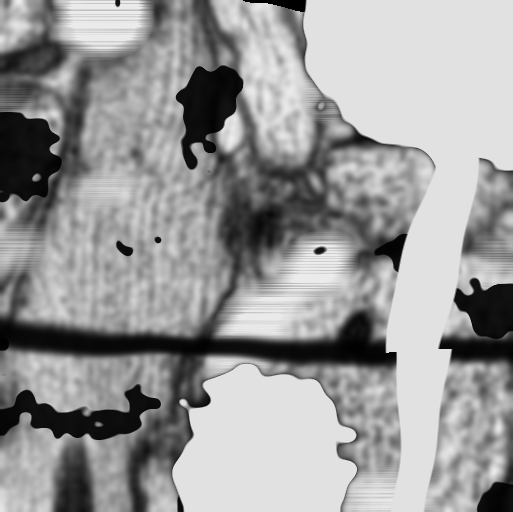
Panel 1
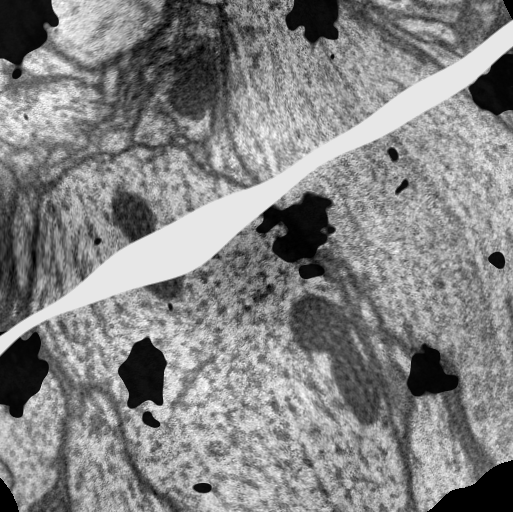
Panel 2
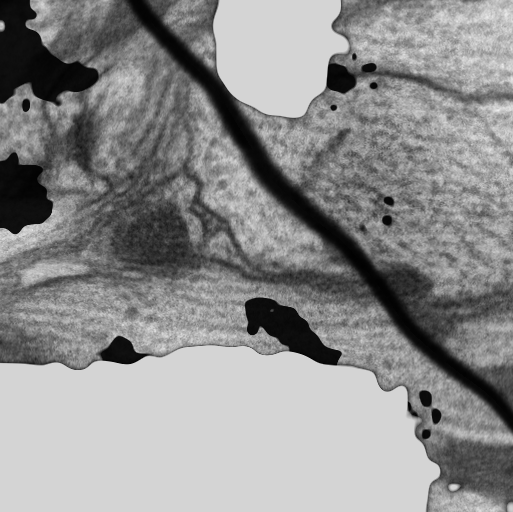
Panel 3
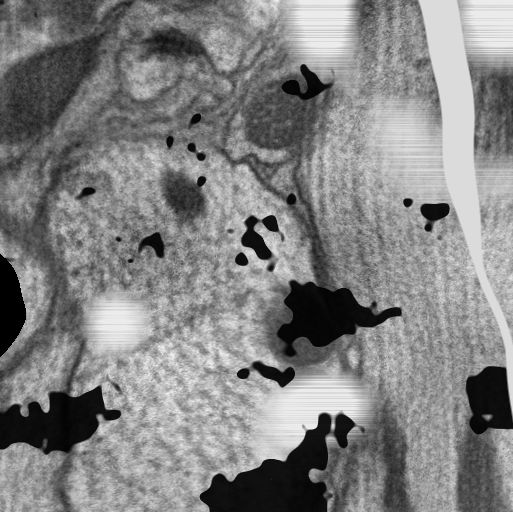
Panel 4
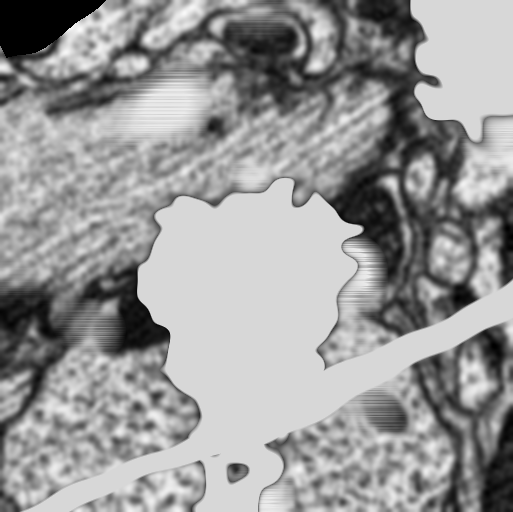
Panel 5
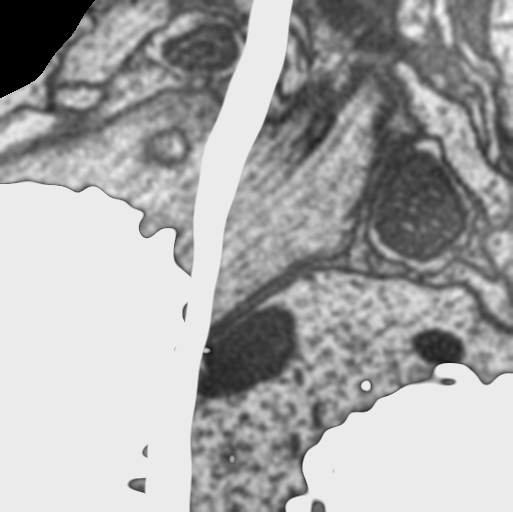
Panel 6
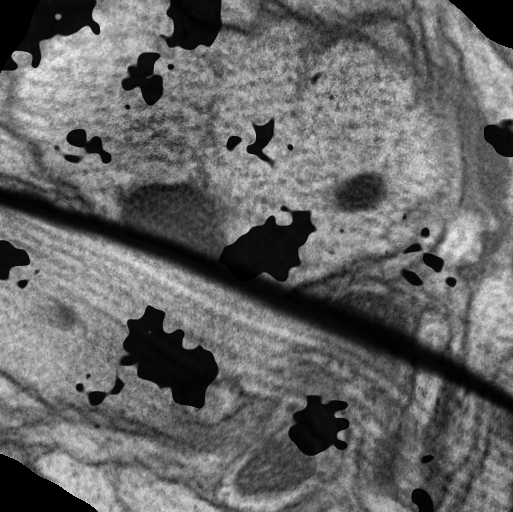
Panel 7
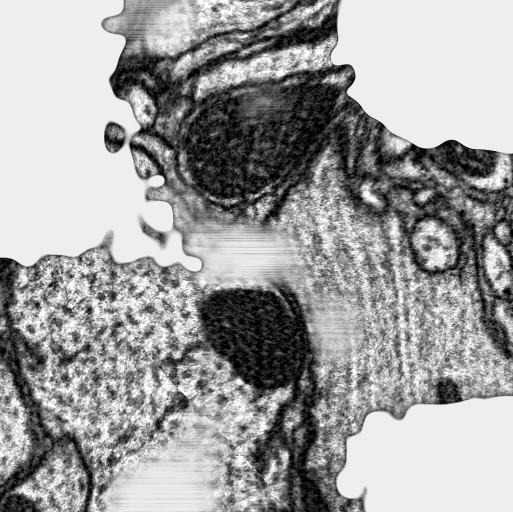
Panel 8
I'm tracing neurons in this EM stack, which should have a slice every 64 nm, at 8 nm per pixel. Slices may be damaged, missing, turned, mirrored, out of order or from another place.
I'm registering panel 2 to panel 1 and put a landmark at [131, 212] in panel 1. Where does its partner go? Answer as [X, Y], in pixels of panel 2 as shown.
[292, 39]

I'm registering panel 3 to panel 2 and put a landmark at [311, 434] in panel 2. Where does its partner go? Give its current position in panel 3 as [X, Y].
[424, 228]

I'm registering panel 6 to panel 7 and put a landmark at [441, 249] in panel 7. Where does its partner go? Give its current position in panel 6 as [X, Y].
[508, 271]

